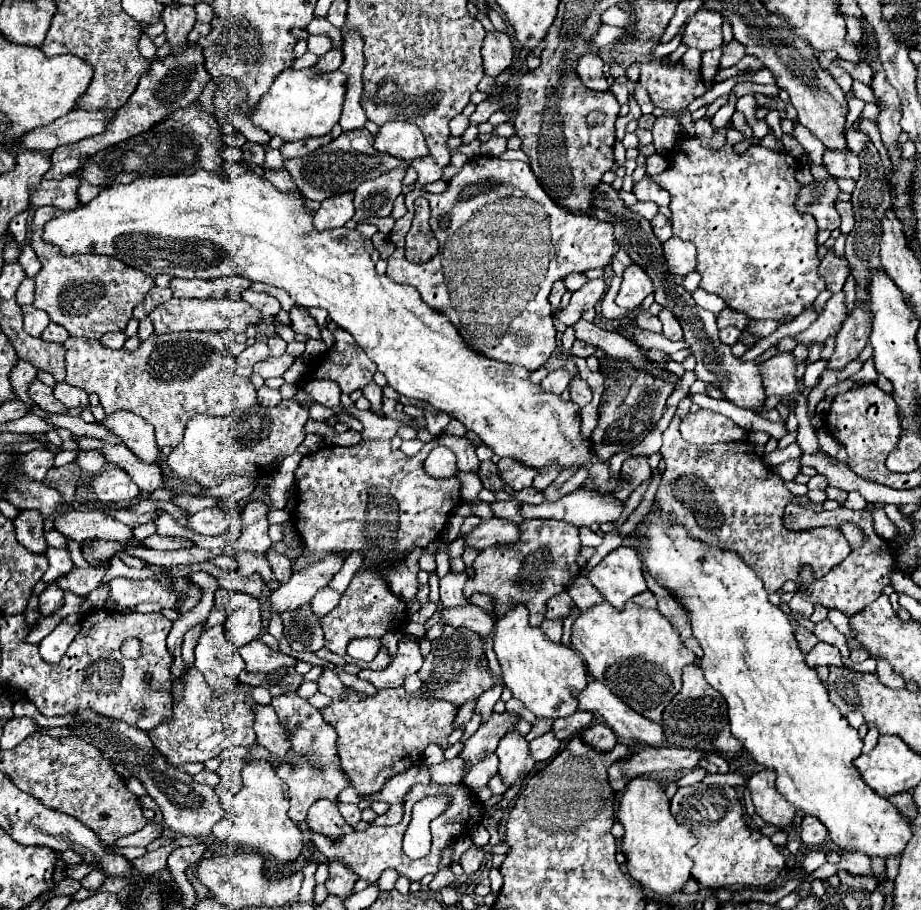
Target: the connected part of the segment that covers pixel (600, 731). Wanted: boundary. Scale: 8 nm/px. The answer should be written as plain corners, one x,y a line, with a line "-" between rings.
597,724
597,726
591,726
589,730
583,730
579,738
597,752
611,752
617,744
613,730
605,724

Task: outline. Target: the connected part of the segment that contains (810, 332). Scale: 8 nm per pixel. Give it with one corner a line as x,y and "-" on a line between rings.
837,292
833,294
827,304
823,306
823,310
819,312
817,320
805,330
805,332
799,332
797,336
793,336
793,340
797,344
803,344
807,348
819,344
819,346
825,346
827,338
835,336
839,330
841,330
841,324
845,322
845,316
847,316
847,306
845,306
845,292

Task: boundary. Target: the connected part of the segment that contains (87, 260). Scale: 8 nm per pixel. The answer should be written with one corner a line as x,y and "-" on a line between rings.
41,206
35,210
31,222
31,248
35,250
41,262
41,270
35,276
37,286
33,306
47,312
49,320
63,326
69,332
69,336
99,340
107,332
125,330
133,308
155,286
153,276
147,276
145,272
131,268
113,256
61,254
61,250
55,244
43,240
45,224
61,214
65,214
65,210
55,206

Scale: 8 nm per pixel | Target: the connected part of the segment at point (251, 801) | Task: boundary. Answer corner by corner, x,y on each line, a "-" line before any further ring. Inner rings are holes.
251,760
241,770
243,788
233,798
233,842
239,848
261,852
275,858
277,864
291,864
297,860
303,848
303,832
287,816
289,788
277,776
275,766
269,760
-
257,844
257,846
255,846

